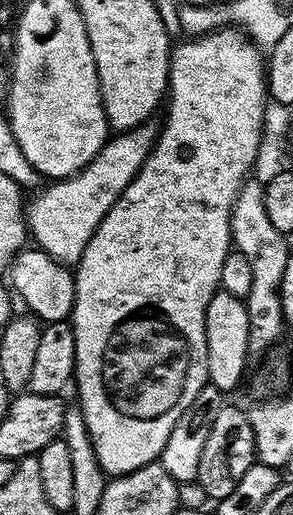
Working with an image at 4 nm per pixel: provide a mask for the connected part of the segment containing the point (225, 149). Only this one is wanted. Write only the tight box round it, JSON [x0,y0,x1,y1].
[69,35,268,476]

